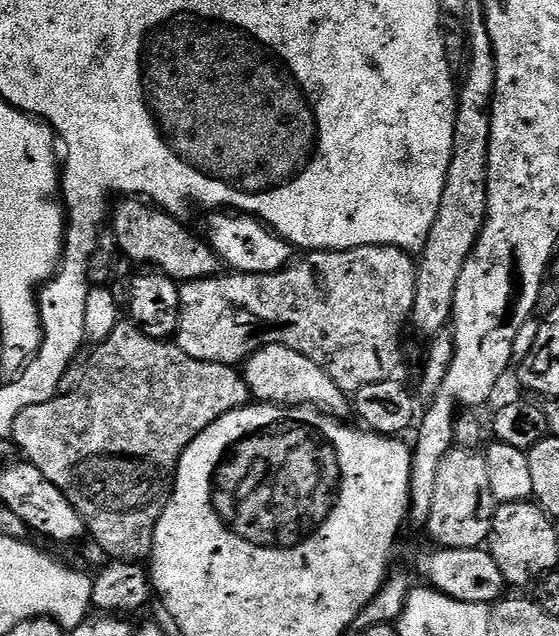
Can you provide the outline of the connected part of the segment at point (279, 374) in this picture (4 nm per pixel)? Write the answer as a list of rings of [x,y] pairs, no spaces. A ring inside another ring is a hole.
[[[264,345],[257,353],[251,353],[247,361],[243,362],[242,376],[244,382],[248,384],[249,394],[257,402],[317,409],[318,412],[326,414],[327,417],[337,419],[348,419],[348,416],[350,418],[353,416],[354,405],[349,394],[344,393],[342,387],[338,387],[338,383],[334,383],[334,379],[330,379],[330,375],[326,375],[326,371],[322,371],[322,367],[318,367],[318,363],[314,363],[314,359],[306,359],[306,355],[302,355],[290,347]]]

